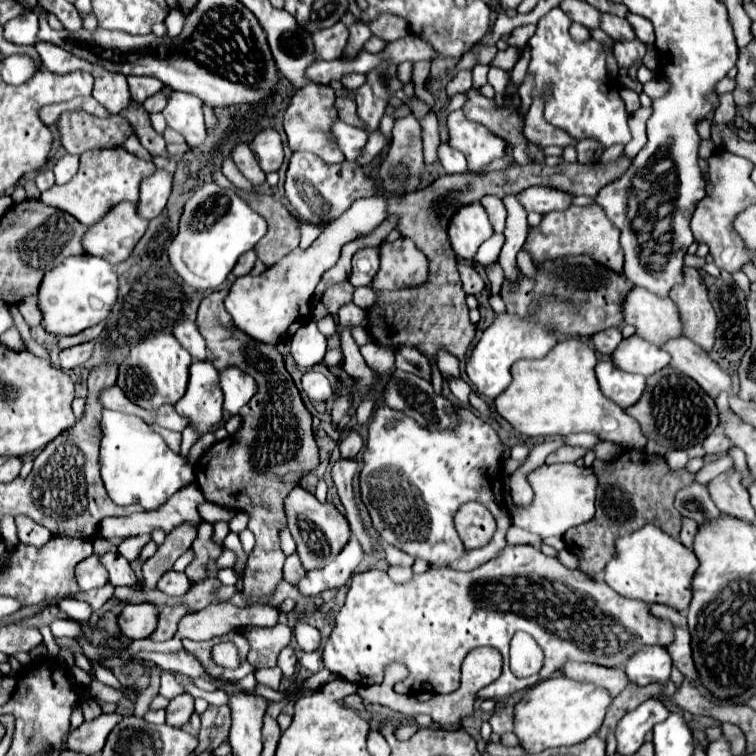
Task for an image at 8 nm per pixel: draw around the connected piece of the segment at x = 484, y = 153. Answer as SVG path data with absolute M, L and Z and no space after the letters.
M462 109L448 115L450 147L464 153L468 159L468 169L472 173L482 173L496 159L506 155L506 143L488 131L482 123L470 121Z

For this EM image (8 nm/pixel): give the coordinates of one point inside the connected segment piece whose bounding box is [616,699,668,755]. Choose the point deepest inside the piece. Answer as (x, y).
(630, 733)

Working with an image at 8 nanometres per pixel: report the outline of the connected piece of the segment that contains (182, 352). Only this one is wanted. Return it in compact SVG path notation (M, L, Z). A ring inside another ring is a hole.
M160 333L138 343L128 357L120 363L118 373L118 387L124 395L142 409L156 411L164 403L176 403L186 393L188 385L188 367L190 367L190 353L178 343L172 333Z

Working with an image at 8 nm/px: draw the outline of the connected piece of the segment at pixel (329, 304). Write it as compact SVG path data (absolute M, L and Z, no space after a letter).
M342 281L342 283L336 283L332 287L328 287L322 295L322 305L326 307L326 311L330 315L336 315L340 305L342 303L348 303L352 301L352 293L354 293L354 287L350 285L350 281Z

